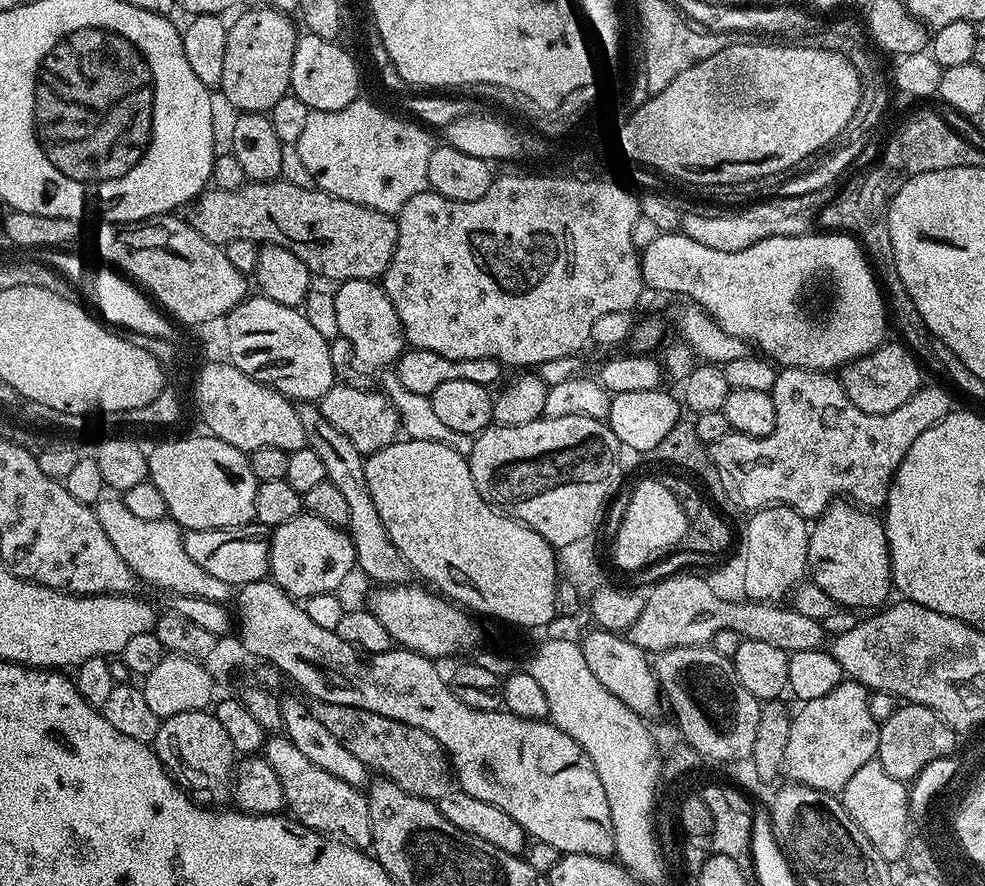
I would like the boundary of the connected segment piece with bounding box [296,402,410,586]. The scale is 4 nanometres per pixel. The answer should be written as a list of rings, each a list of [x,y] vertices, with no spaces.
[[[300,402],[296,404],[298,418],[302,418],[302,426],[308,435],[307,447],[314,450],[322,458],[326,466],[327,480],[346,497],[346,506],[350,510],[347,527],[354,542],[356,550],[356,562],[359,571],[364,571],[370,579],[376,580],[377,585],[403,584],[409,579],[410,569],[402,554],[394,546],[382,518],[378,514],[378,506],[374,506],[374,498],[370,494],[370,486],[366,484],[366,470],[364,462],[365,453],[350,442],[350,438],[338,430],[338,426],[332,426],[326,420],[319,407],[312,402]]]

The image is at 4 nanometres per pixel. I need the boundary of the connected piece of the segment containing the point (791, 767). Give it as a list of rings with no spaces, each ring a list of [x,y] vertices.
[[[845,678],[830,694],[823,698],[803,701],[800,713],[791,717],[790,742],[786,742],[786,776],[789,781],[805,784],[816,790],[833,794],[843,793],[846,782],[850,782],[855,772],[866,762],[876,759],[881,721],[870,714],[869,689],[856,680]]]

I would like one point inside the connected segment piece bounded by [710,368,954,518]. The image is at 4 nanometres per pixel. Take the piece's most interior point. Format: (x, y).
(823, 448)

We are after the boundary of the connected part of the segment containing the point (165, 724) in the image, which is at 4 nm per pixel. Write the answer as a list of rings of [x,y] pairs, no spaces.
[[[211,711],[183,712],[163,717],[158,734],[150,744],[156,757],[164,763],[181,788],[193,793],[204,792],[198,796],[201,805],[224,806],[227,800],[229,803],[238,753],[230,742],[230,734],[222,730],[222,722],[218,722]]]

